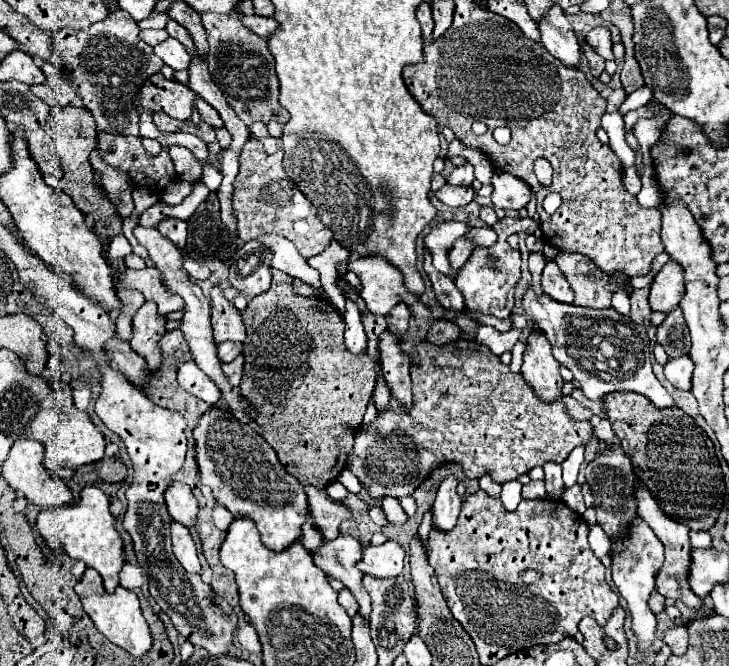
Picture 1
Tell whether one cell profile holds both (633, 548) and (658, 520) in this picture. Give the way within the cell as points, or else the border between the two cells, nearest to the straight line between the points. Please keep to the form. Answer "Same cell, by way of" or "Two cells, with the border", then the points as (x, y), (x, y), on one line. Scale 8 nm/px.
Two cells, with the border (639, 518), (642, 518), (654, 530), (658, 539), (664, 544), (665, 561), (657, 574), (655, 590)

